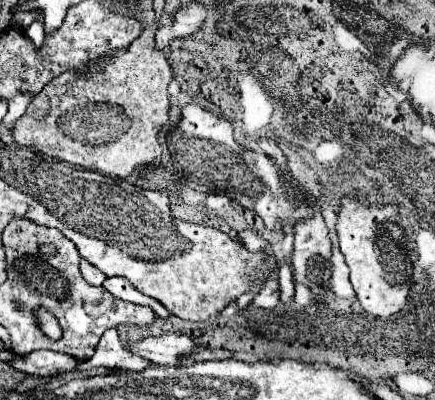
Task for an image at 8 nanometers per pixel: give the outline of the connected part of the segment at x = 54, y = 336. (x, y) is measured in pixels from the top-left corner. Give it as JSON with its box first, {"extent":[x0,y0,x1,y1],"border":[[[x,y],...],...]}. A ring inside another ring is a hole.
{"extent":[35,308,61,340],"border":[[[37,308],[35,312],[37,312],[37,326],[39,326],[39,330],[51,340],[59,340],[61,338],[61,326],[59,326],[57,318],[47,308]]]}

